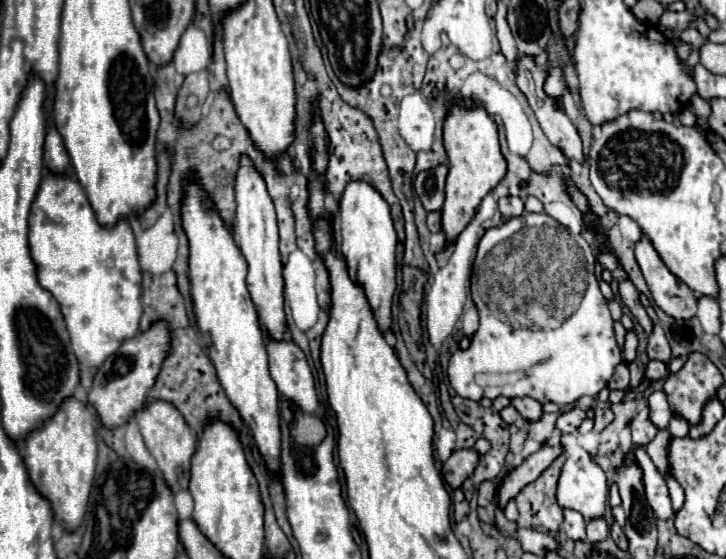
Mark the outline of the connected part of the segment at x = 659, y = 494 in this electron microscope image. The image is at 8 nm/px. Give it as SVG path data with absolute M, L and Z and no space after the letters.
M636 448L630 452L632 456L636 456L636 462L640 464L642 472L644 472L644 488L646 488L646 498L654 510L654 514L662 520L674 518L674 508L672 508L672 500L668 494L668 486L662 478L662 474L656 470L656 466L652 464L652 460L648 458L644 448Z

